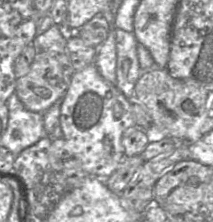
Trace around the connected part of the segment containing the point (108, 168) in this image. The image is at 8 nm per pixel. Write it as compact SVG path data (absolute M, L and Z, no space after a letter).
M94 63L74 73L71 83L62 99L59 126L63 133L63 139L70 147L73 159L79 161L82 168L91 177L107 179L116 171L124 159L122 136L127 129L135 127L131 106L132 103L129 99L115 85L106 81L101 76Z

